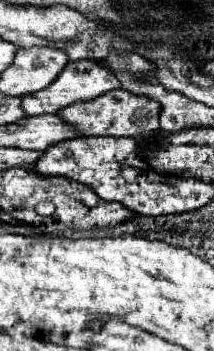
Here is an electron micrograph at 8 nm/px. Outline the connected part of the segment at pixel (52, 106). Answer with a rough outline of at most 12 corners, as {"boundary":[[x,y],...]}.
{"boundary":[[70,61],[48,89],[20,97],[24,115],[58,109],[118,89],[94,61]]}

